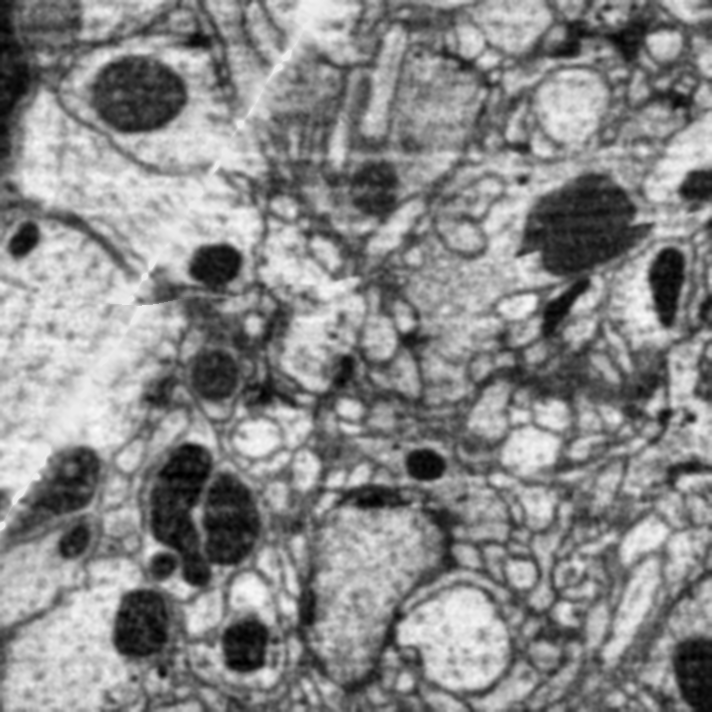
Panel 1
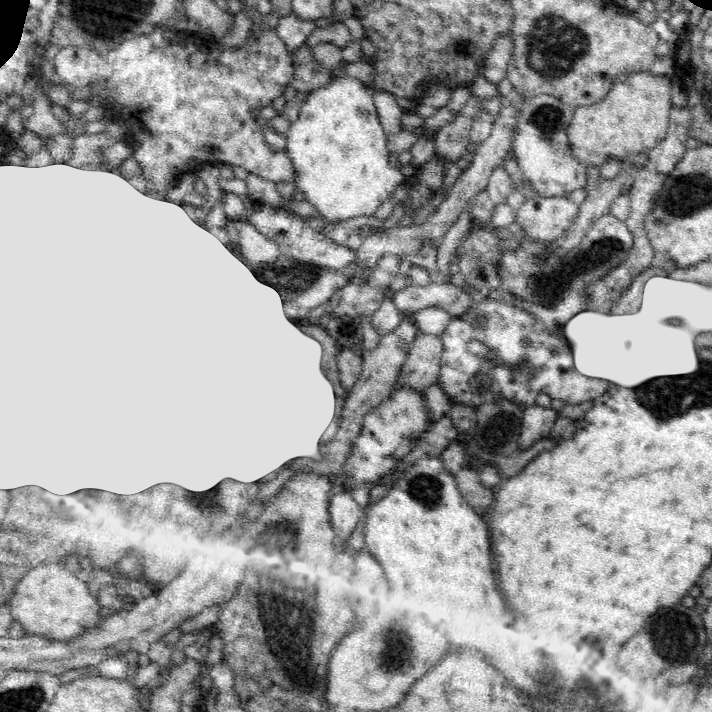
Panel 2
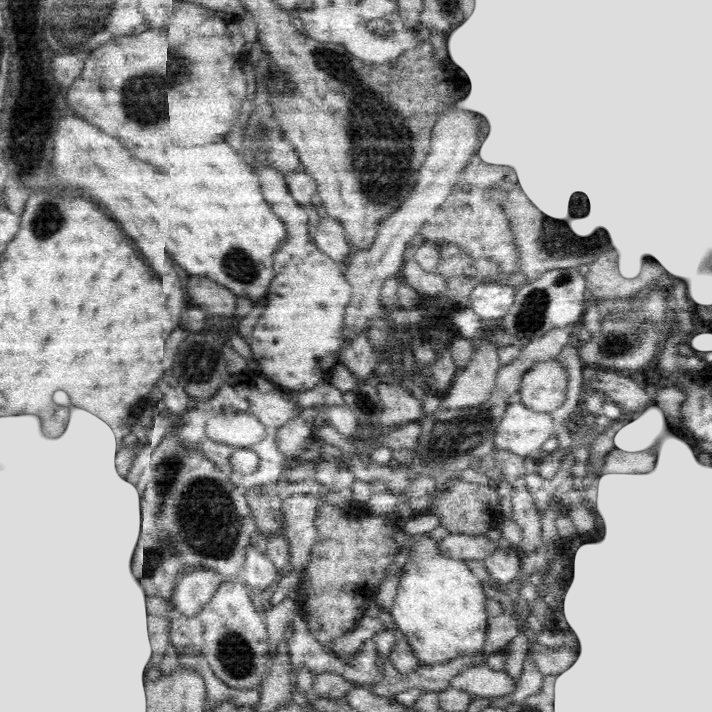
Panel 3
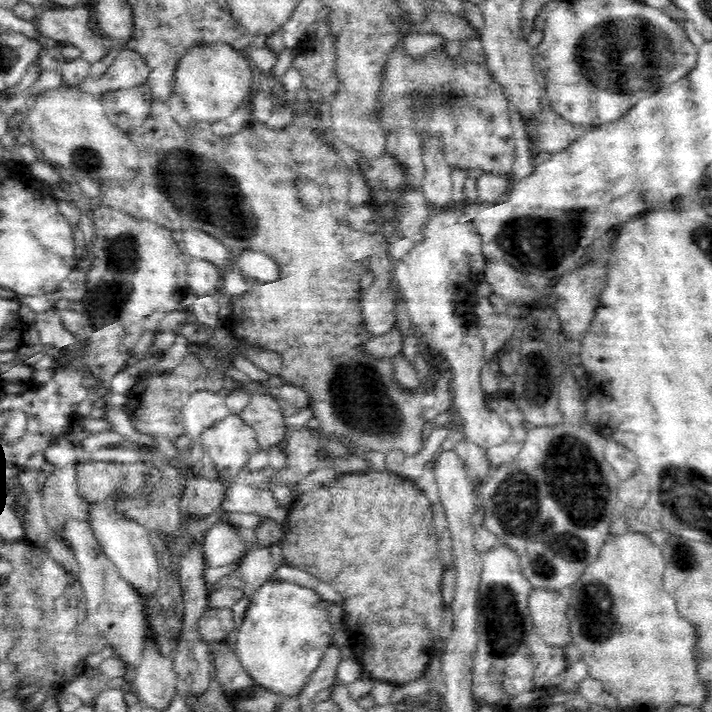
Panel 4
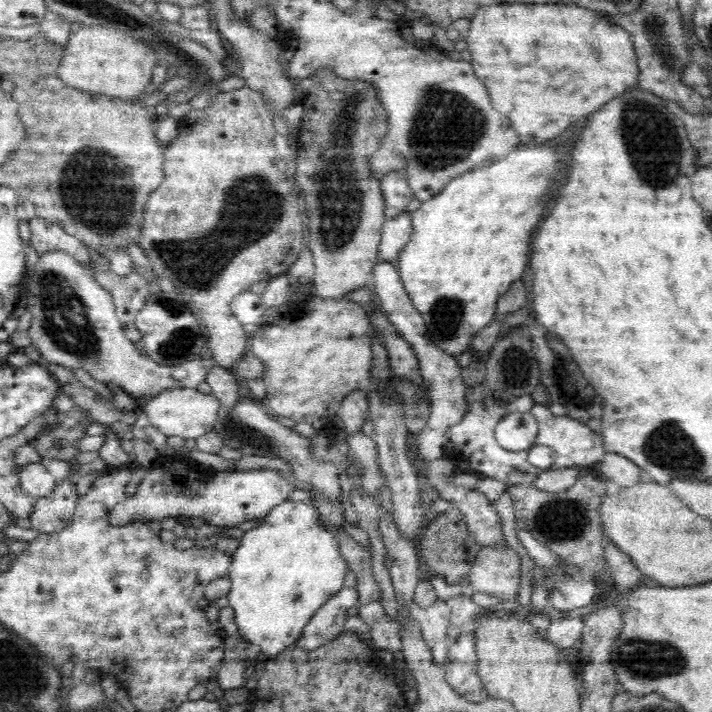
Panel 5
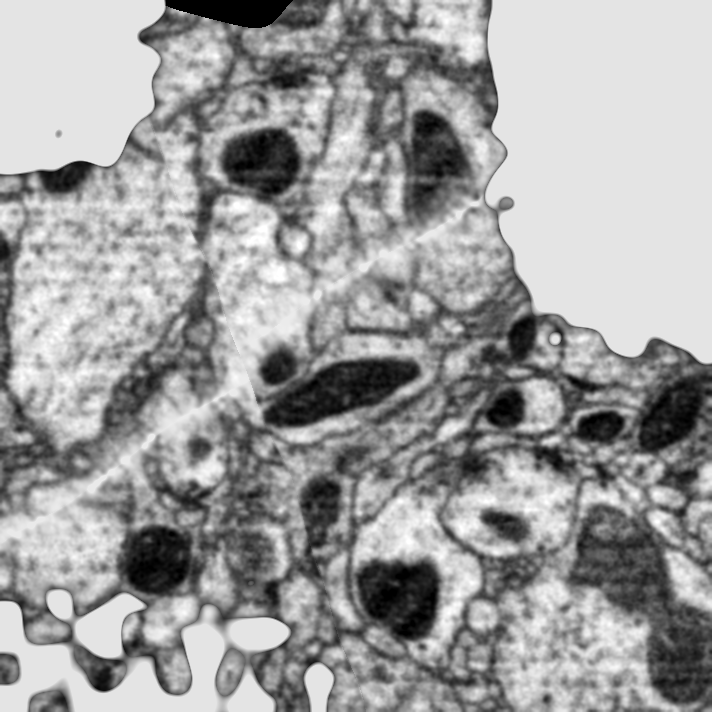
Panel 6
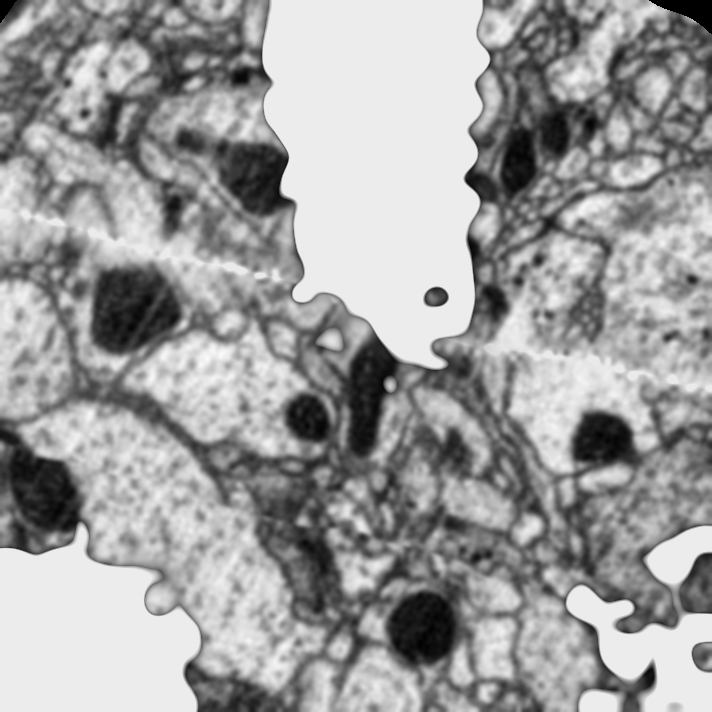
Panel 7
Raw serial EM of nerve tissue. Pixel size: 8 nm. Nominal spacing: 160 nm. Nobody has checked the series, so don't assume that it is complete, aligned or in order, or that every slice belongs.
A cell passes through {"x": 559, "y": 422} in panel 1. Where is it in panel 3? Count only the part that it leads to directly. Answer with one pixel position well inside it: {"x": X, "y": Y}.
{"x": 543, "y": 389}

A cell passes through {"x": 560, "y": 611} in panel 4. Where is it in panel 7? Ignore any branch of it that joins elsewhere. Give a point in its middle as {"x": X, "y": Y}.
{"x": 490, "y": 591}

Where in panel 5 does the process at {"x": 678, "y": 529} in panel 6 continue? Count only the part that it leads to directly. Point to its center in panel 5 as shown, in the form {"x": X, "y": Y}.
{"x": 50, "y": 515}

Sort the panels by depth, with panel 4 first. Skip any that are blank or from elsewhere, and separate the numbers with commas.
4, 1, 3, 2, 5, 7, 6

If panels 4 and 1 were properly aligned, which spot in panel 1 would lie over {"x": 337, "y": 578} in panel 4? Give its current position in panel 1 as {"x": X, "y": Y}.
{"x": 408, "y": 597}

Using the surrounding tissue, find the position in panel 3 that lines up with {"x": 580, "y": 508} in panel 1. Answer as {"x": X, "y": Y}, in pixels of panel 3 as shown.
{"x": 563, "y": 503}

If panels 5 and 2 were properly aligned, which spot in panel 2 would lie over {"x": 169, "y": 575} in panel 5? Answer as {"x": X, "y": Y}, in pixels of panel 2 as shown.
{"x": 228, "y": 137}

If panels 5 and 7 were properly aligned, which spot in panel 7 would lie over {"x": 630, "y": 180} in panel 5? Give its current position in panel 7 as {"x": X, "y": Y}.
{"x": 102, "y": 505}

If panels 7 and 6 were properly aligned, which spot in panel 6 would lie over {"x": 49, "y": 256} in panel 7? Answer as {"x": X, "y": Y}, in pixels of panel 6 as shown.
{"x": 263, "y": 62}

